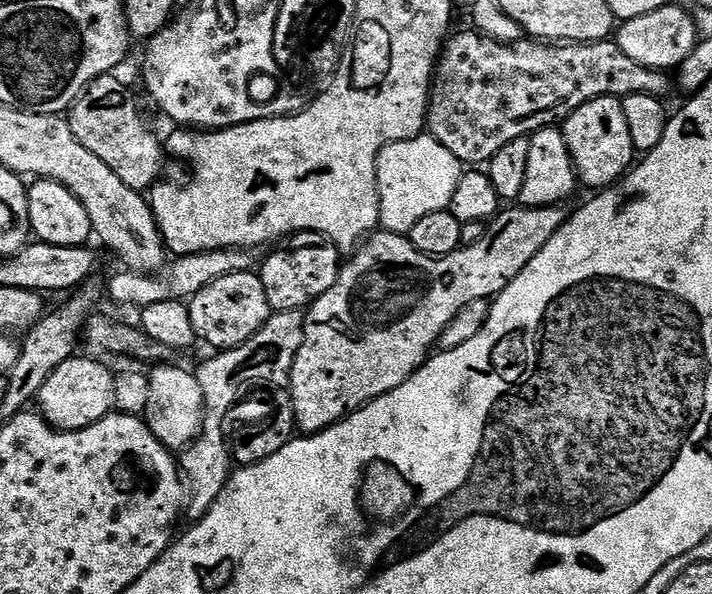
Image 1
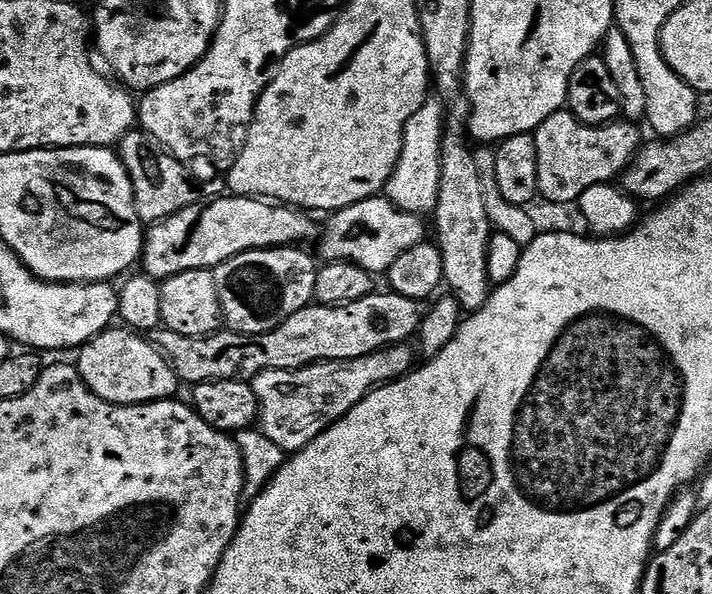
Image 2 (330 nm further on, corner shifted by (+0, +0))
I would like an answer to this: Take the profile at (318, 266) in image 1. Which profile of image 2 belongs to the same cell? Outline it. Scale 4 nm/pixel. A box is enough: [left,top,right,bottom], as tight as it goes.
[211,246,318,336]

